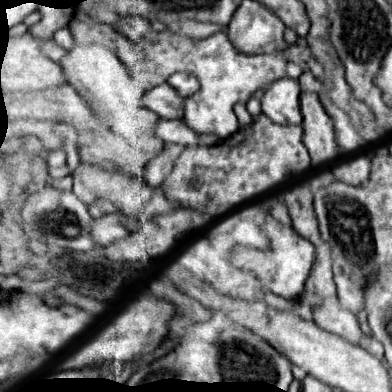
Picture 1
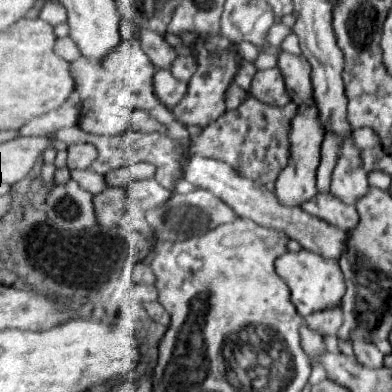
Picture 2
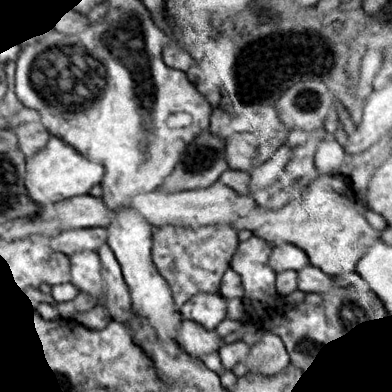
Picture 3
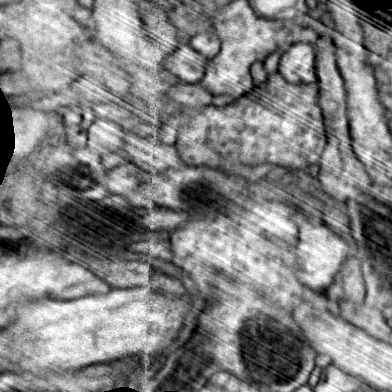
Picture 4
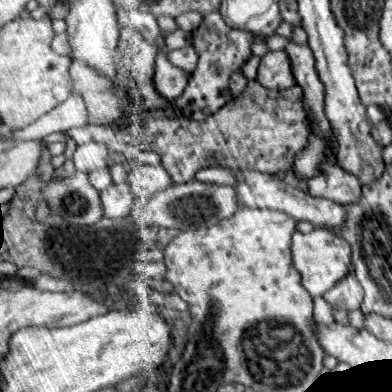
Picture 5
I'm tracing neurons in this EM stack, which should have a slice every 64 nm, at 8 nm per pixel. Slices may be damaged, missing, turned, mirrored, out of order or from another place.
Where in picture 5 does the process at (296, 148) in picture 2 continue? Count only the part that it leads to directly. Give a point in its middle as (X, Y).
(307, 166)

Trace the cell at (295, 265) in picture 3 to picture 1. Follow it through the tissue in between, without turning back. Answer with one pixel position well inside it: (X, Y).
(163, 100)

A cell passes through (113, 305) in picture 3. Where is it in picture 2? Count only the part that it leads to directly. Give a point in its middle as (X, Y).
(331, 144)

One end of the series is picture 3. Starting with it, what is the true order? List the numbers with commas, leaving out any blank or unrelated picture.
3, 2, 5, 4, 1

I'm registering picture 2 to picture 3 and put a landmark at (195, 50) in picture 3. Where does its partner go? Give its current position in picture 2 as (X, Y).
(137, 312)

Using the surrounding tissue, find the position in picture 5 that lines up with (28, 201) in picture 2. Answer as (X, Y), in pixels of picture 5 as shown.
(39, 199)

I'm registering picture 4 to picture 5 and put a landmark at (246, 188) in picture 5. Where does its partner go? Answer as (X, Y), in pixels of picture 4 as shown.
(257, 178)

